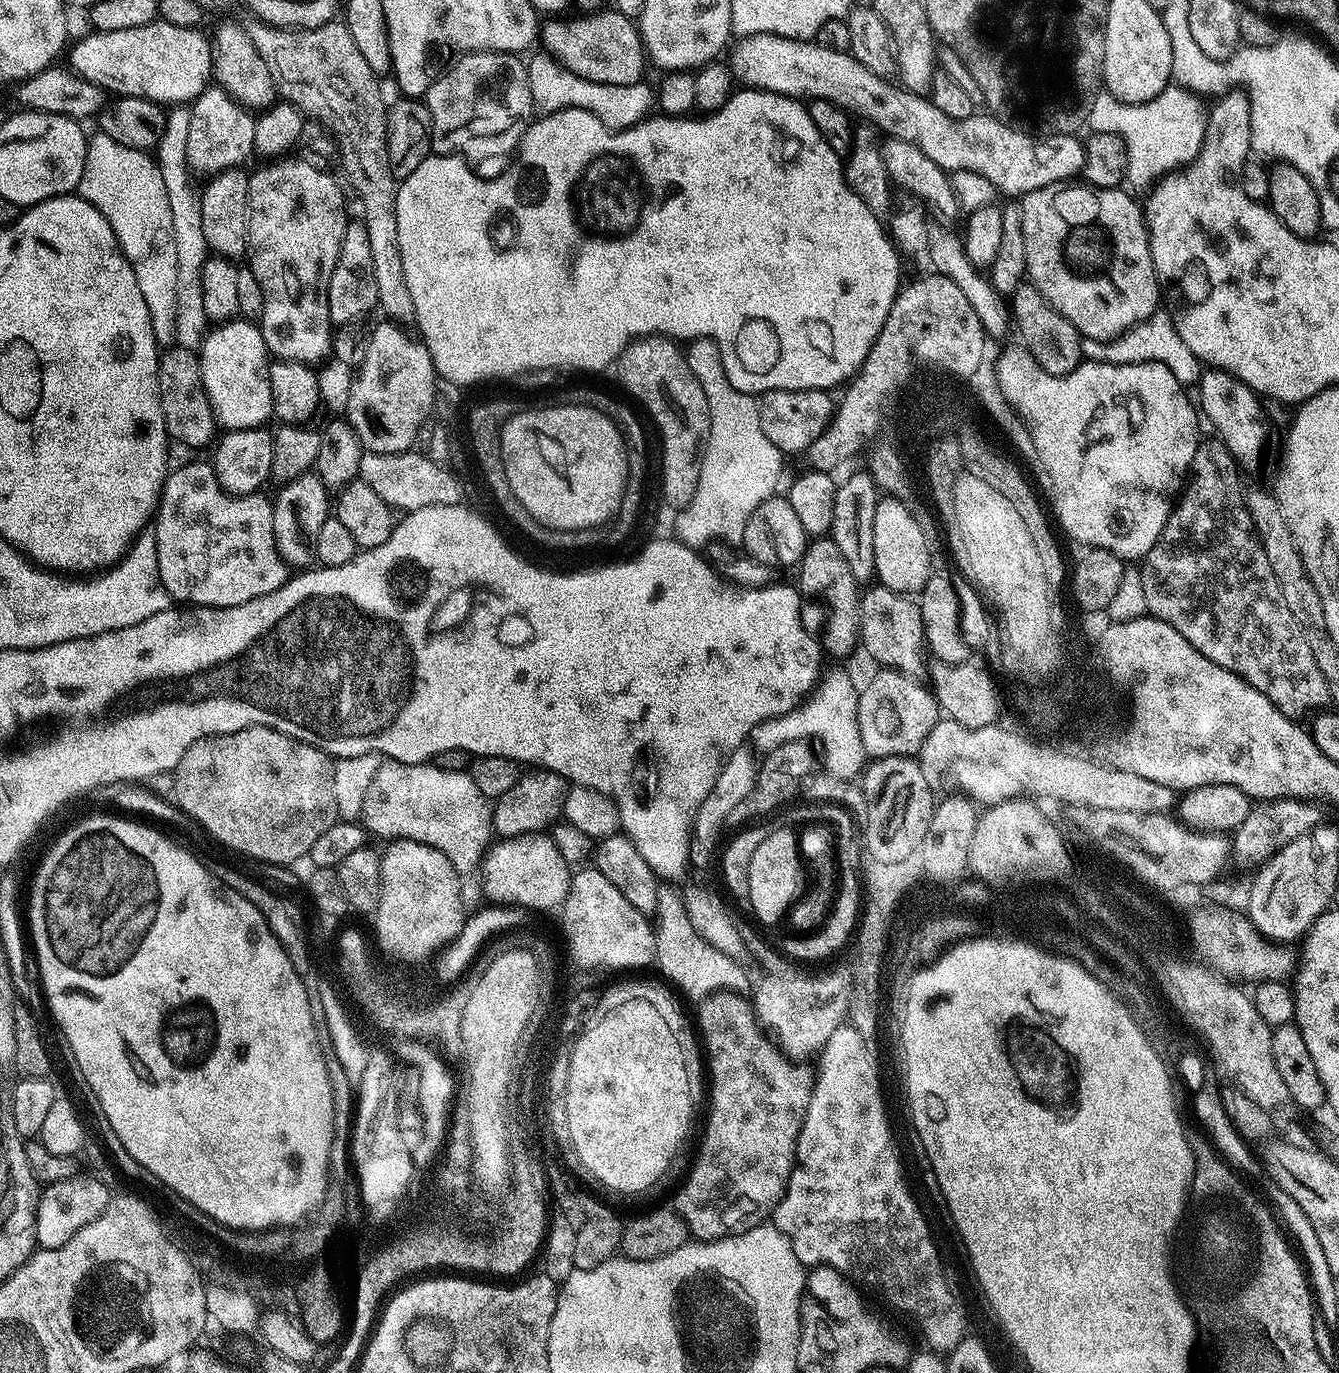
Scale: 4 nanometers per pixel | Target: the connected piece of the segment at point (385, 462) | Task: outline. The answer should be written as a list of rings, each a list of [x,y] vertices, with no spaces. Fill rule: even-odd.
[[[417,450],[407,452],[365,451],[359,479],[364,480],[386,502],[389,508],[407,514],[422,510],[422,506],[450,506],[461,503],[460,484],[456,476],[443,463],[436,463]]]

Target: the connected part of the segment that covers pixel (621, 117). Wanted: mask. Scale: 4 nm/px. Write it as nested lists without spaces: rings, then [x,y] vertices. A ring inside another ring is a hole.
[[[549,54],[527,57],[528,81],[532,107],[537,113],[547,114],[563,108],[577,108],[594,114],[607,128],[619,130],[639,124],[653,111],[656,93],[653,85],[641,82],[634,85],[604,85],[587,81],[572,73]],[[649,111],[649,112],[648,112]]]

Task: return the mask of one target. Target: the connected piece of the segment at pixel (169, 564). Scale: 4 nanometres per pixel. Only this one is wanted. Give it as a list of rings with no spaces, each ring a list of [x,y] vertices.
[[[211,463],[184,464],[181,468],[174,468],[167,473],[160,503],[154,513],[158,574],[169,597],[180,606],[229,608],[262,598],[288,583],[290,566],[281,558],[274,538],[273,501],[260,492],[245,496],[230,494],[218,482],[216,469]]]

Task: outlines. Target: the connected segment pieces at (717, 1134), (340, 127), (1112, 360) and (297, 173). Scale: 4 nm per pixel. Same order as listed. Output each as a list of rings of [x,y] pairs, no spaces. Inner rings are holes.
[[[716,994],[703,1001],[700,1008],[700,1032],[704,1035],[704,1048],[708,1051],[708,1072],[712,1075],[712,1105],[708,1108],[708,1125],[704,1128],[704,1141],[700,1144],[700,1153],[696,1156],[696,1161],[692,1164],[692,1169],[688,1172],[688,1177],[684,1180],[684,1188],[676,1192],[676,1211],[684,1220],[691,1239],[696,1242],[729,1239],[730,1234],[743,1234],[751,1232],[764,1219],[771,1217],[776,1211],[777,1204],[784,1197],[784,1191],[788,1189],[788,1179],[792,1173],[792,1165],[796,1163],[796,1139],[804,1125],[808,1103],[812,1097],[813,1073],[791,1062],[782,1054],[775,1043],[762,1031],[760,1024],[757,1023],[756,1013],[753,1012],[753,1005],[740,994]]]
[[[333,18],[328,23],[318,26],[317,28],[302,28],[293,30],[291,28],[273,28],[271,24],[263,22],[252,22],[247,25],[248,36],[254,42],[257,54],[262,58],[262,62],[266,62],[266,70],[268,77],[272,80],[275,91],[280,92],[285,101],[289,104],[295,104],[301,112],[307,114],[311,119],[320,121],[325,128],[335,137],[336,147],[338,149],[338,159],[344,167],[344,172],[348,175],[348,180],[352,183],[352,188],[356,191],[356,196],[361,200],[360,208],[364,211],[362,222],[366,226],[366,234],[370,234],[370,255],[374,258],[374,278],[378,282],[378,305],[379,311],[384,311],[389,321],[395,322],[401,326],[408,326],[416,319],[416,311],[414,310],[414,298],[410,298],[410,286],[406,286],[406,274],[402,270],[402,250],[398,246],[398,214],[396,213],[396,189],[398,182],[394,178],[394,174],[390,170],[390,162],[388,161],[388,114],[386,111],[386,103],[384,104],[384,96],[380,93],[380,84],[378,81],[378,73],[370,70],[370,66],[366,62],[366,58],[362,58],[358,46],[354,46],[354,38],[350,38],[350,30],[339,19]]]
[[[1158,310],[1150,318],[1136,324],[1113,340],[1081,339],[1080,353],[1085,359],[1098,361],[1101,364],[1143,364],[1146,361],[1158,361],[1159,364],[1166,365],[1180,384],[1185,386],[1195,385],[1202,371],[1200,361],[1186,346],[1186,342],[1179,337],[1172,315],[1166,310]]]
[[[292,158],[264,162],[256,173],[253,171],[249,175],[246,260],[254,278],[258,278],[258,286],[262,286],[264,312],[260,315],[258,327],[264,335],[269,353],[281,360],[316,366],[332,350],[334,330],[328,318],[328,287],[350,216],[344,209],[344,192],[330,173],[323,172],[308,160],[288,159]]]

